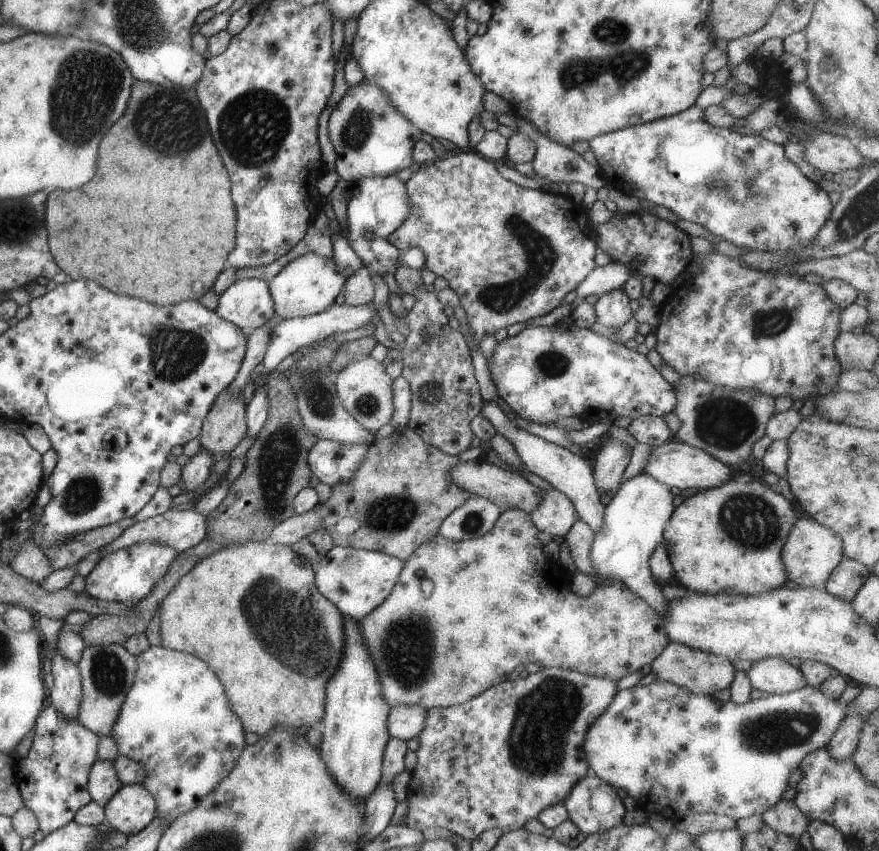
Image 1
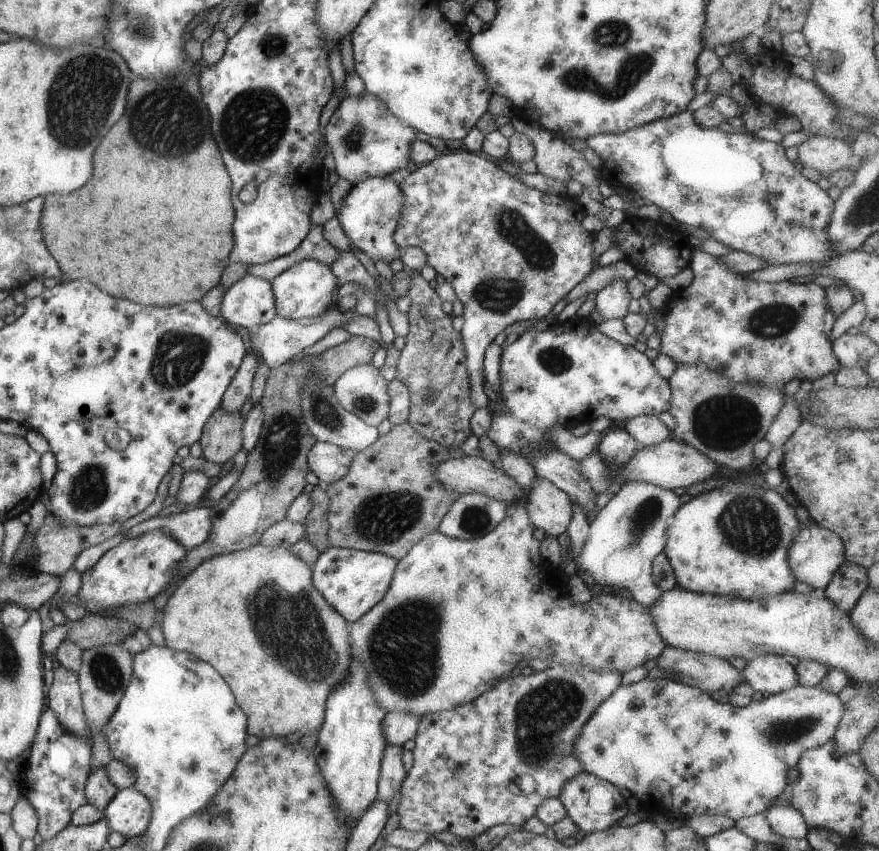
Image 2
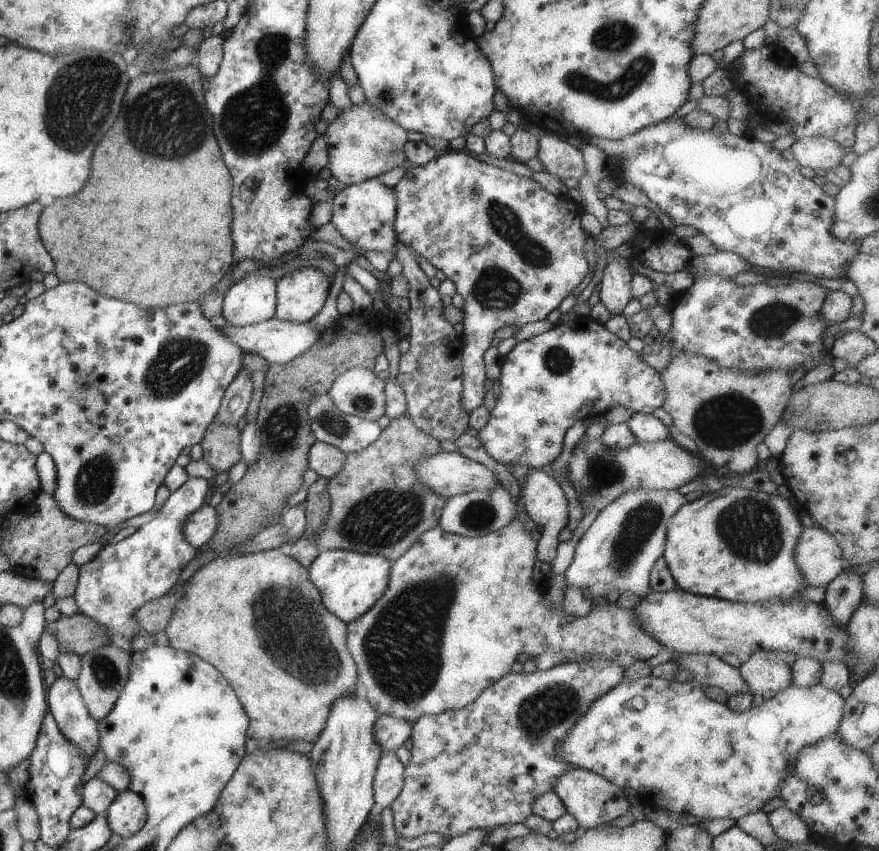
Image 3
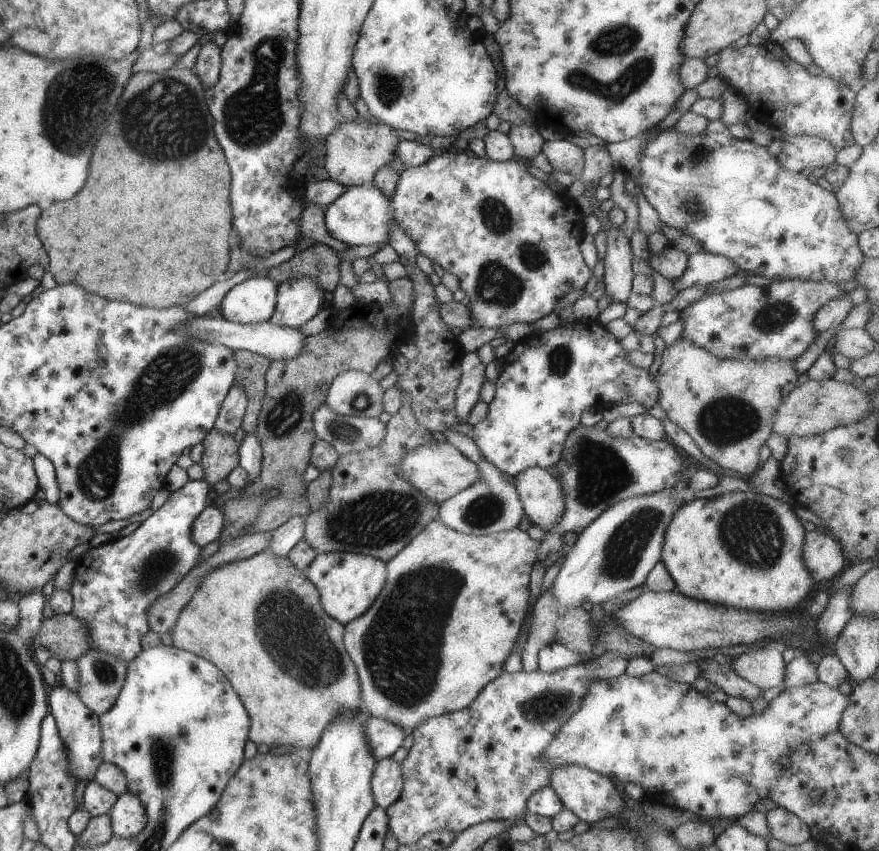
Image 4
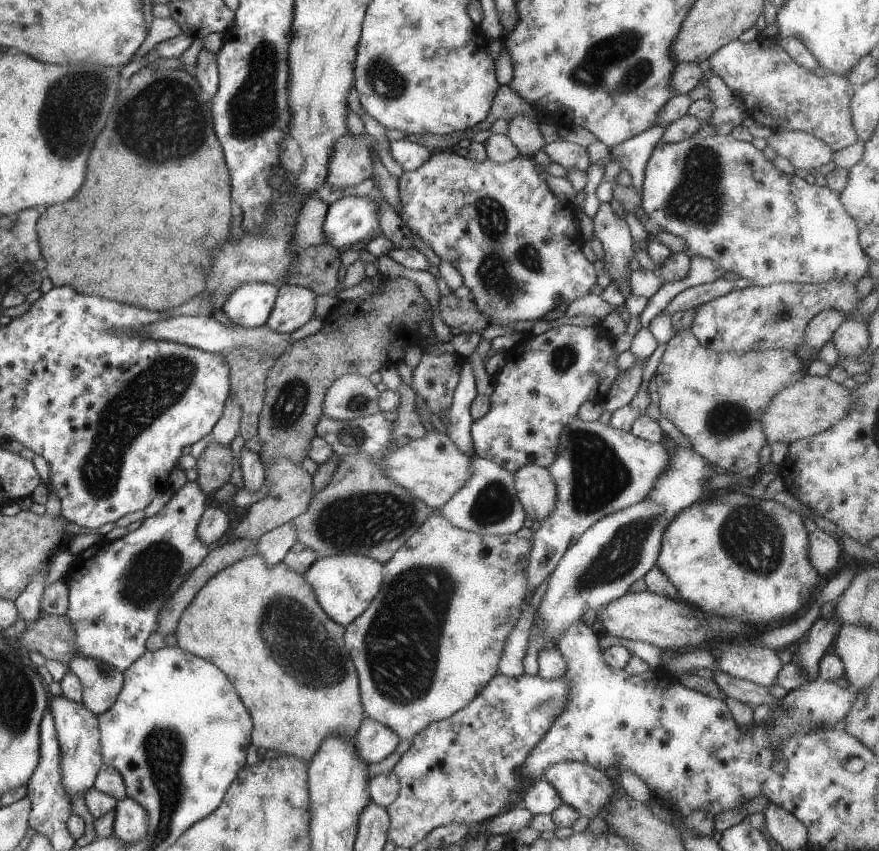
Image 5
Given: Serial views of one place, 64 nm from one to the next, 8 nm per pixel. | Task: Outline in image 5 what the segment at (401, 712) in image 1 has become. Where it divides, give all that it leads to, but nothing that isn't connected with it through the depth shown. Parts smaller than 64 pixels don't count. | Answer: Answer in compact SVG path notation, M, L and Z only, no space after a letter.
M365 717L354 734L354 742L355 754L361 762L369 765L389 756L400 740L395 732L391 732L391 728Z

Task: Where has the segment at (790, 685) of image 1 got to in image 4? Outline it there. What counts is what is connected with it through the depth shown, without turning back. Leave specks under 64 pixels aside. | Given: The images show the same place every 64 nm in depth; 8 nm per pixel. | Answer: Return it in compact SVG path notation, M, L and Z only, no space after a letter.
M765 645L735 655L727 665L749 684L767 690L783 682L785 663L781 658L782 650L782 646Z

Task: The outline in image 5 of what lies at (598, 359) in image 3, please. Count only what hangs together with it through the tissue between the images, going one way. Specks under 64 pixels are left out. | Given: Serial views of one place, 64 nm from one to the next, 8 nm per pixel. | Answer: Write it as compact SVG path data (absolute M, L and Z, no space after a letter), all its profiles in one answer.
M560 325L549 328L537 336L530 335L516 348L504 352L504 364L492 377L493 392L489 397L489 410L470 424L471 442L477 456L491 460L499 468L515 474L521 466L534 464L548 468L557 458L559 434L585 401L605 402L608 392L620 371L616 366L617 352L613 350L613 336L597 326Z

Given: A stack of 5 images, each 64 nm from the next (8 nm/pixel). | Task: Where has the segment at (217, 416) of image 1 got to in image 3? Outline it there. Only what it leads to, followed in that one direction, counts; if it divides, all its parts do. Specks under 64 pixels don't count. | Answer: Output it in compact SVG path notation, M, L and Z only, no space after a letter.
M209 422L200 440L202 459L216 473L228 471L240 458L240 433L237 426Z

